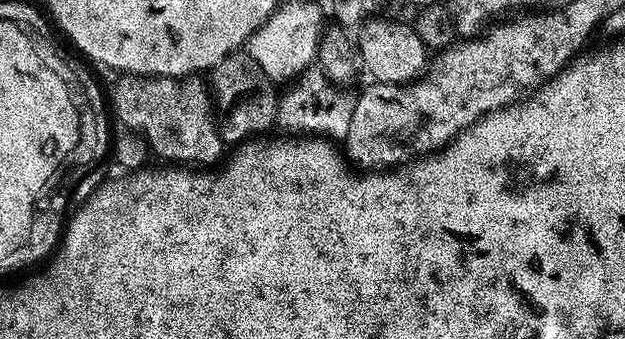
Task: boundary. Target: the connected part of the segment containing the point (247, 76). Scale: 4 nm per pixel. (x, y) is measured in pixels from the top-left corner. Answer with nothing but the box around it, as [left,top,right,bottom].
[211,52,279,144]

